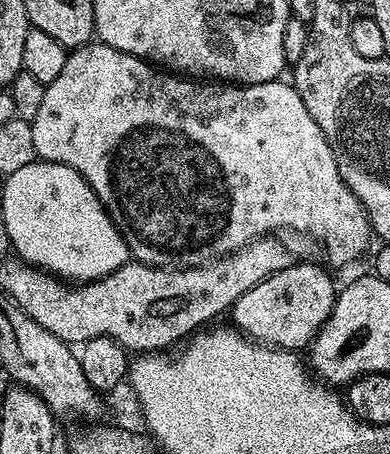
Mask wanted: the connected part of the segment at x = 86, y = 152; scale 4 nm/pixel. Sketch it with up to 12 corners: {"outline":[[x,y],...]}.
{"outline":[[68,51],[30,123],[159,248],[227,220],[359,256],[294,83]]}

